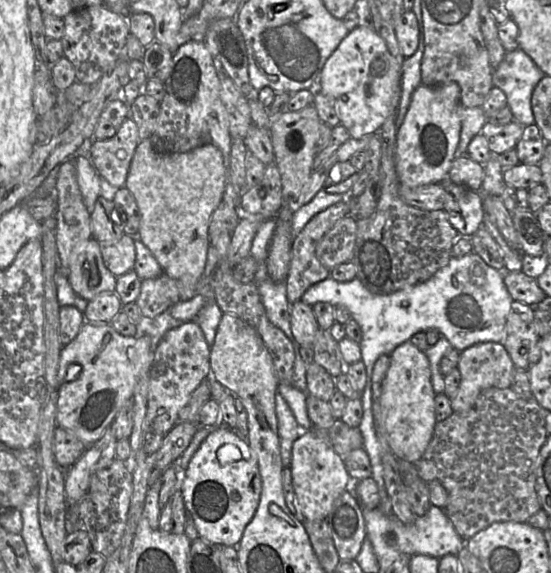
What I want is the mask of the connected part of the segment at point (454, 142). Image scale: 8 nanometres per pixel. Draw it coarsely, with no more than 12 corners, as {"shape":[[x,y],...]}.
{"shape":[[420,84],[396,136],[400,184],[447,181],[460,87]]}

